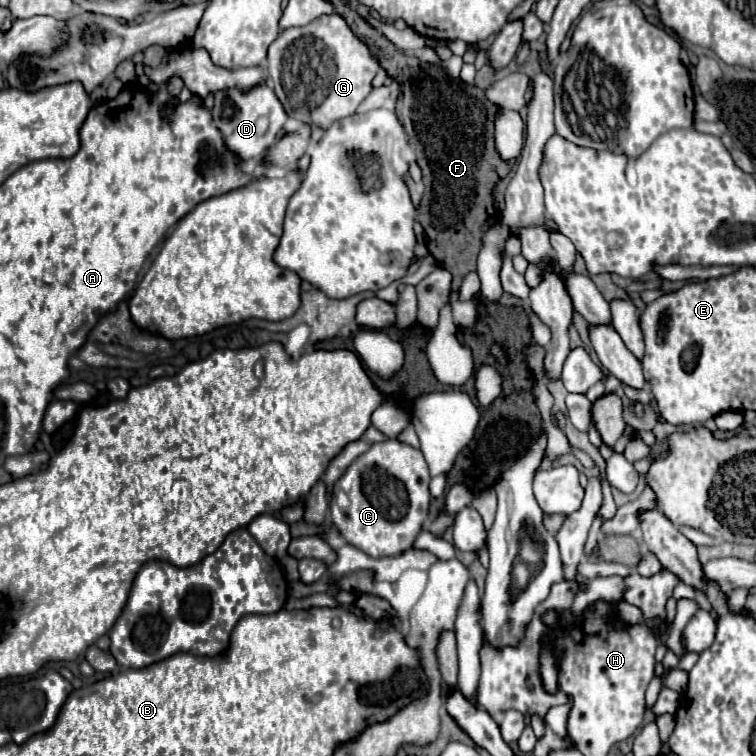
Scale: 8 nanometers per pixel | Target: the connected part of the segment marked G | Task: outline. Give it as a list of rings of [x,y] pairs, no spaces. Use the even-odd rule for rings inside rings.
[[[339,14],[321,16],[307,26],[283,30],[267,52],[273,92],[287,114],[321,130],[357,112],[359,104],[373,92],[371,80],[379,68],[371,48],[353,34]]]

